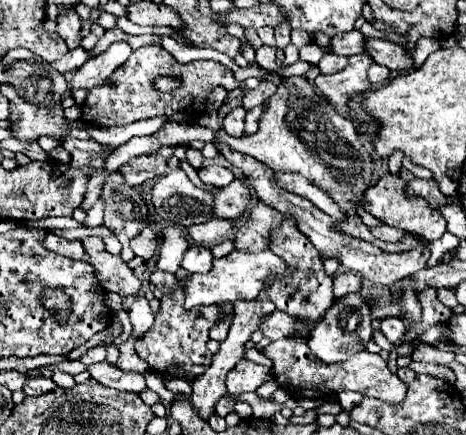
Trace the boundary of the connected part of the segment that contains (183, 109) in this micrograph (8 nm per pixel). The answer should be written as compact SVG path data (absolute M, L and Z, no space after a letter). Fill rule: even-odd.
M157 44L143 46L131 54L127 64L119 66L111 74L111 78L107 80L107 84L103 84L103 88L95 88L95 92L87 94L85 104L81 106L83 120L87 120L87 124L101 124L101 126L127 126L131 122L157 118L157 116L161 116L165 122L195 122L205 110L207 96L217 86L225 88L227 92L239 86L233 72L221 62L197 60L189 64L179 64L161 46ZM159 74L177 76L181 80L181 86L173 92L157 92L153 88L153 80Z

